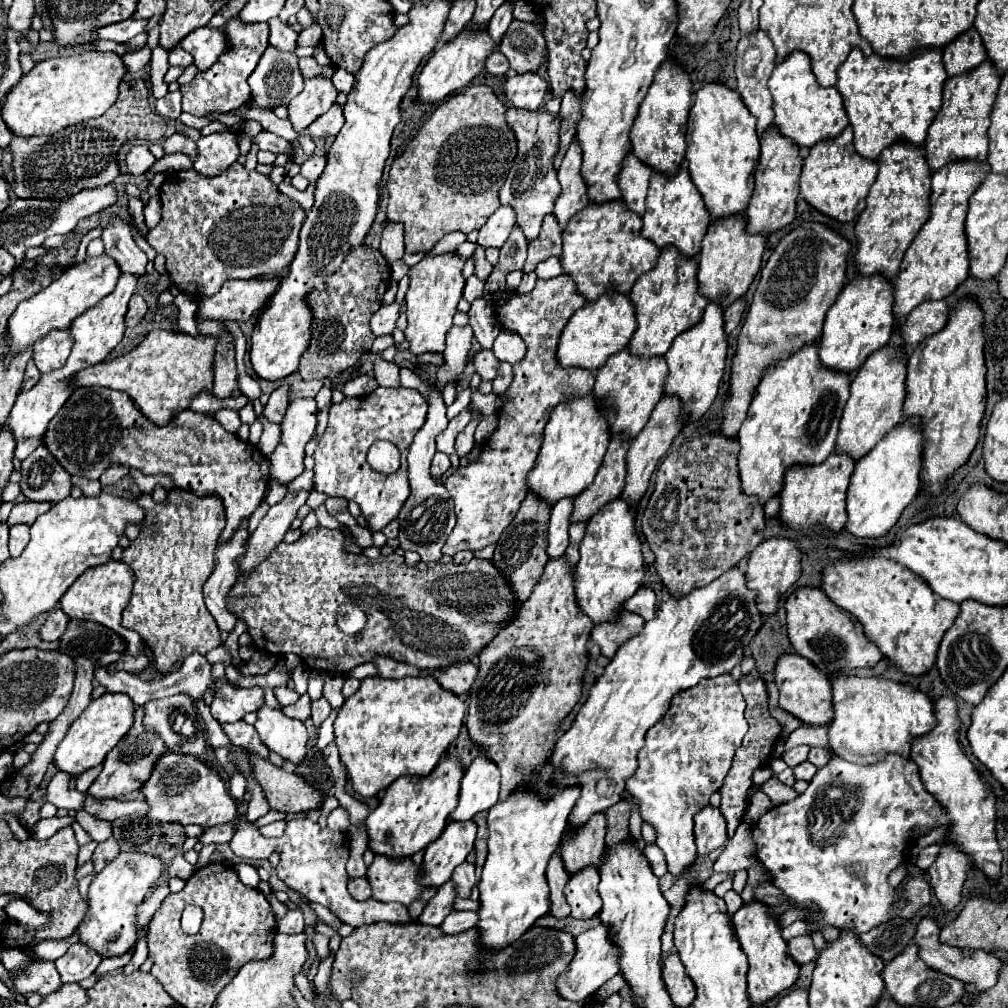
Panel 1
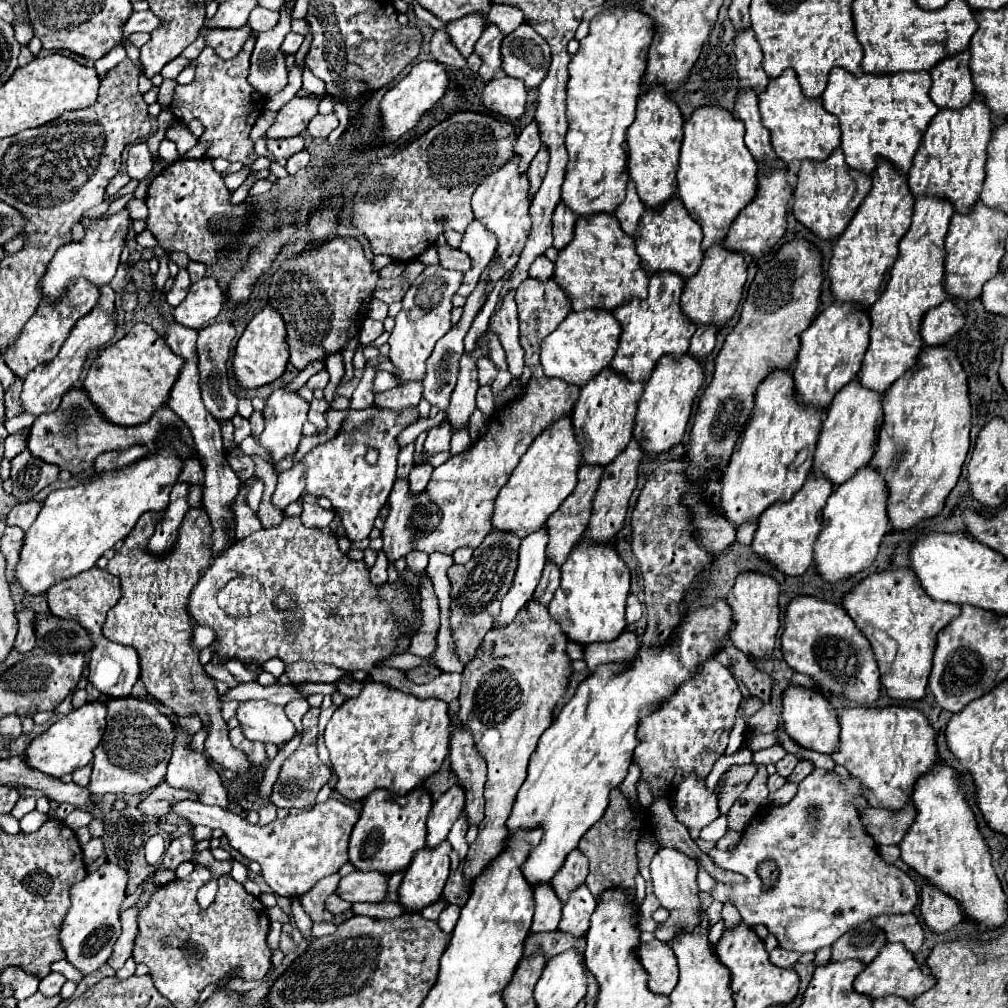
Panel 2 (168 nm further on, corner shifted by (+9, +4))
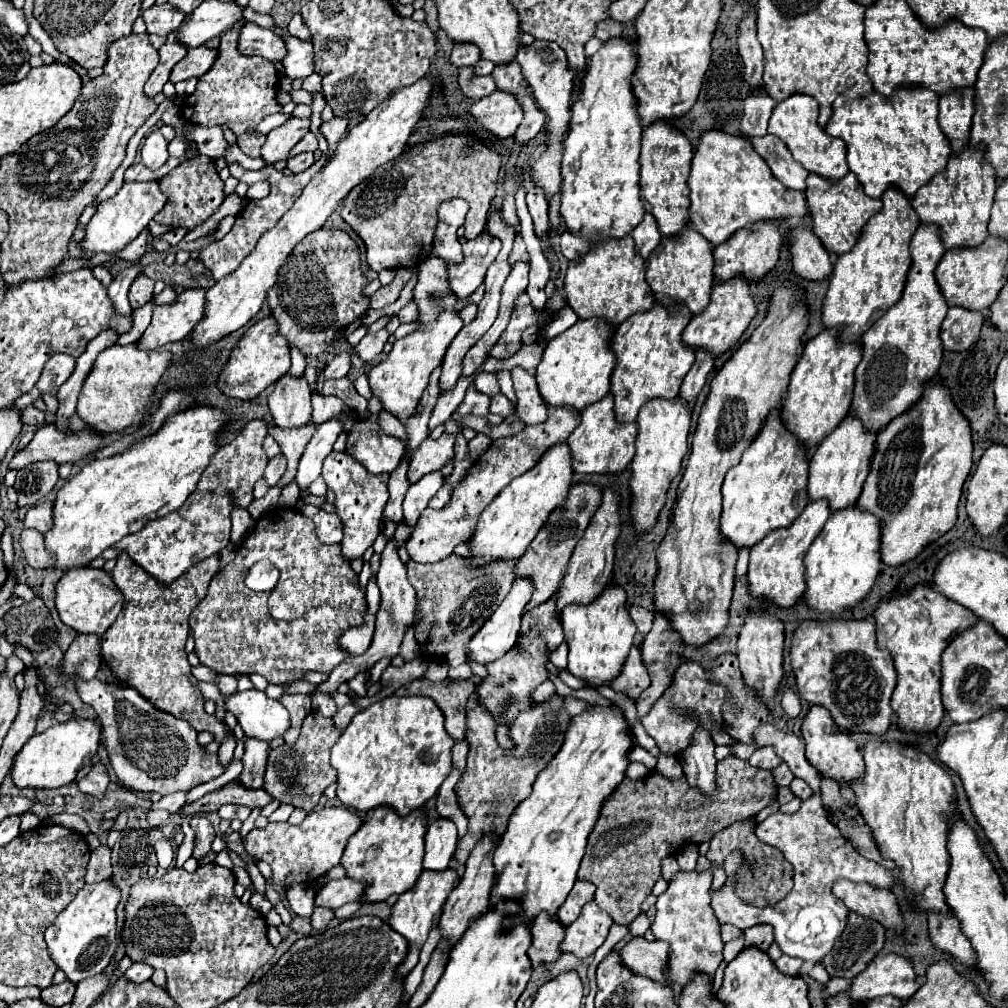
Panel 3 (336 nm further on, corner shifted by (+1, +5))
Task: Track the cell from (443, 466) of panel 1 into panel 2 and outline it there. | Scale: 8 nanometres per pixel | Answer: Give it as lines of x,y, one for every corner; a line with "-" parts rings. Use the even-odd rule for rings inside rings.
421,464
421,466
413,466
411,474
409,474
409,484
411,484
411,492
419,494
425,490
429,478
431,478
433,466
431,464

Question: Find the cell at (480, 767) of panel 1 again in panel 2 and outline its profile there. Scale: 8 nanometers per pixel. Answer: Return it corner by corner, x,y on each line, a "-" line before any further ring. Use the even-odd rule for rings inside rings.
459,784
451,786
431,808
427,818
427,848
437,848
459,818
465,806
465,792

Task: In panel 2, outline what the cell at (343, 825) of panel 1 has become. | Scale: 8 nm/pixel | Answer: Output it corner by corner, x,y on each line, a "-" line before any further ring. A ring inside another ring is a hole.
309,708
309,712
303,716
303,732
301,732
301,744
299,748
283,762
281,770
279,770
279,778
273,786
273,794
271,794
271,802
277,808
305,808
315,804
315,796
317,792
327,784
329,776
331,776
331,768
319,760
317,756
317,718
319,718
319,708

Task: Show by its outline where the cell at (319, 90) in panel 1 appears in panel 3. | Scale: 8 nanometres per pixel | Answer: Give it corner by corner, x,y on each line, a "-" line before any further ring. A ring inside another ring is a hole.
289,117
285,125
273,129
267,135
267,141
261,149
261,159
267,161
269,165
273,165
279,159
287,159
291,147
309,133
309,125
311,125
311,119

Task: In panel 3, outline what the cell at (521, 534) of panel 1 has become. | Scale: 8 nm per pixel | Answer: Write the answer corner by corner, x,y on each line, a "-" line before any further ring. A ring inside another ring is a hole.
449,555
439,563
409,561
407,577
417,591
419,603
415,639
419,643
421,657
441,659
453,667
467,663
469,657
465,647
511,591
517,561
519,559
495,559
479,567
471,565
471,559
459,555

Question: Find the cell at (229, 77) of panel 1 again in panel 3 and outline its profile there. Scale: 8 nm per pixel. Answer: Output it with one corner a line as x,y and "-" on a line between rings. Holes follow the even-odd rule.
241,25
227,31
227,35
221,35
219,53
213,67
203,77
199,77
197,91
183,99
181,113
189,123
195,125
203,125
203,127
211,127
219,123
229,125
231,131
237,135
239,149
249,157
261,157
265,135
249,133
249,127
255,127
261,123
263,117
281,111
281,105
275,101
279,75
275,67
271,67
271,61
263,57
245,57
237,51
239,29

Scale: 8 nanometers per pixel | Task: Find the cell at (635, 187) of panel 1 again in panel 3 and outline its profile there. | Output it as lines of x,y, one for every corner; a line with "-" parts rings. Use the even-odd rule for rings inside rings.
645,213
641,223
631,231
631,237
635,239
635,247
643,259
647,259
647,253
655,249
655,243
659,243
661,233
657,229
657,223
651,213

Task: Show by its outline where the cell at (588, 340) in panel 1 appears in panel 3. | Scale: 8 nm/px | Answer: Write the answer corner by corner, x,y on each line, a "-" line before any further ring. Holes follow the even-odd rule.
607,319
577,321
565,333
553,337
535,371
539,393
547,405
569,405
577,411
603,399
609,391
609,375
615,367
615,353
611,347
615,327

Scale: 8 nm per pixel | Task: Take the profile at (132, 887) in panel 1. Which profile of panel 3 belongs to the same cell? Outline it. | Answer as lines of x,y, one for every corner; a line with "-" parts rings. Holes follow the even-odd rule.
103,879
101,883
83,885
75,899
57,915
55,923
45,931
45,941
55,959
57,967
67,973
67,979
79,983
81,979
103,973
109,965
115,947
119,943
117,931
117,905
121,899
121,891
113,879

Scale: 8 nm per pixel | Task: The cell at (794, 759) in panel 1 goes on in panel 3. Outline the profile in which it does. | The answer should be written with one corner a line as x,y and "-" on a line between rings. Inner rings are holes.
761,747
761,749
757,749
757,751
751,755
749,763
751,763
753,767
773,769
775,765
781,763
781,757
777,757
777,753
775,753
773,747

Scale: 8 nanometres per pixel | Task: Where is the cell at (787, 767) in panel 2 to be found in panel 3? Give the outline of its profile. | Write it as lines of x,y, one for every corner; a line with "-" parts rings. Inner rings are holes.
781,763
779,767
773,769
773,777
775,777
777,785
789,785
795,779
795,775
791,773
791,769
785,763

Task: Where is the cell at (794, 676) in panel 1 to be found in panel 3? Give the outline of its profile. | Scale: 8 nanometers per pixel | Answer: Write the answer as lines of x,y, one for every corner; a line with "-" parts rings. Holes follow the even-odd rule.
821,705
809,707
809,713
805,715
803,725
801,725
801,735
805,741
805,755
807,755
809,763
821,771
821,775
833,777
835,781
839,781
839,779
851,781
851,779
857,779
859,775
863,775
863,757
861,757
859,747
851,741
851,737
847,733
843,733
837,727
831,713
827,713
827,709
823,709

